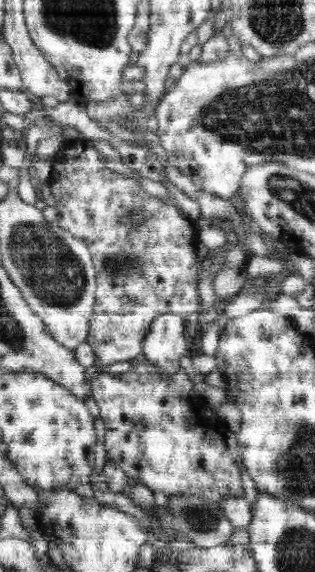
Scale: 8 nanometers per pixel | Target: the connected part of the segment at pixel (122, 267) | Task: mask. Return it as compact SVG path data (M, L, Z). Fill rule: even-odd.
M82 136L76 138L52 159L49 186L58 211L55 224L87 245L96 270L95 304L86 343L96 353L95 366L98 368L130 361L143 352L144 338L154 318L172 314L185 319L200 313L200 261L197 258L199 233L178 207L165 205L160 199L150 197L136 178L126 178L108 168L104 155L94 148L89 139ZM134 210L141 212L146 228L135 228L132 225L128 216Z

